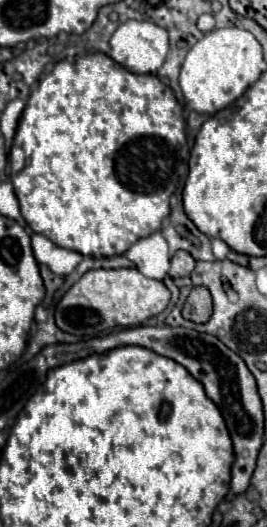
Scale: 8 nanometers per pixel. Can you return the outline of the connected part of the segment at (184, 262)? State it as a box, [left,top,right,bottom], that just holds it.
[170,251,196,277]

